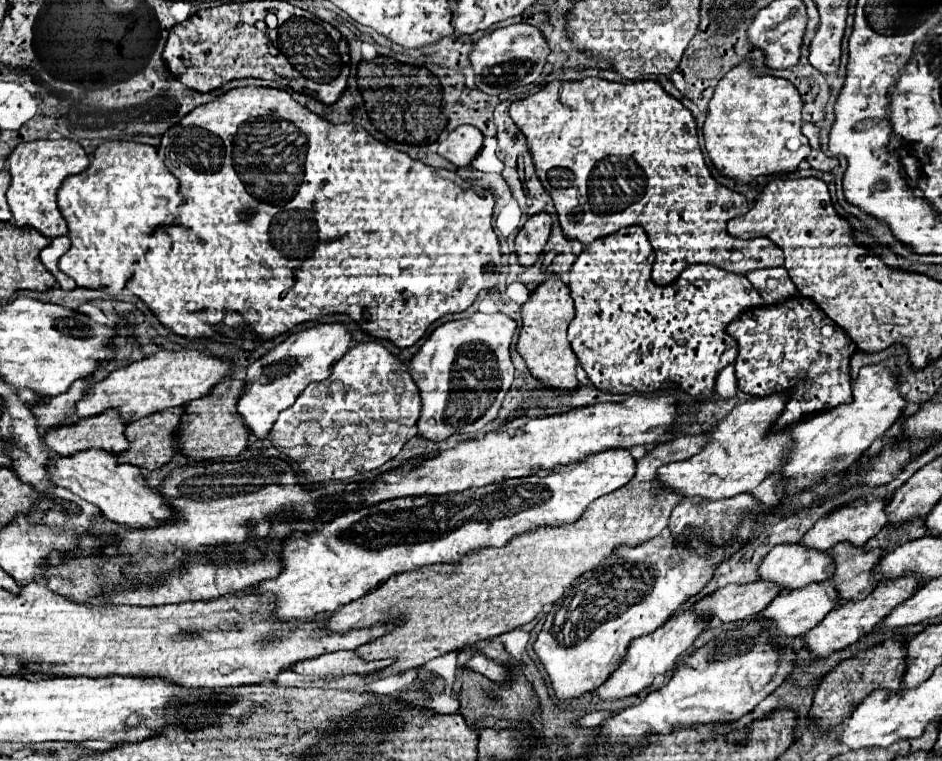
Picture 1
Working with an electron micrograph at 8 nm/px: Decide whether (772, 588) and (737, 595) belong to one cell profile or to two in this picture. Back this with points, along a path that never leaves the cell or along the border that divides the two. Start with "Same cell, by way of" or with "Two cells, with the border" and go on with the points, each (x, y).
Same cell, by way of (756, 592)

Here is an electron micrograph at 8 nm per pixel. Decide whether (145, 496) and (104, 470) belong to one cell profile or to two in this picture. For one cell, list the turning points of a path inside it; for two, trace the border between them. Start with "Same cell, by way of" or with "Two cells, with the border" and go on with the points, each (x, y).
Same cell, by way of (132, 498)

